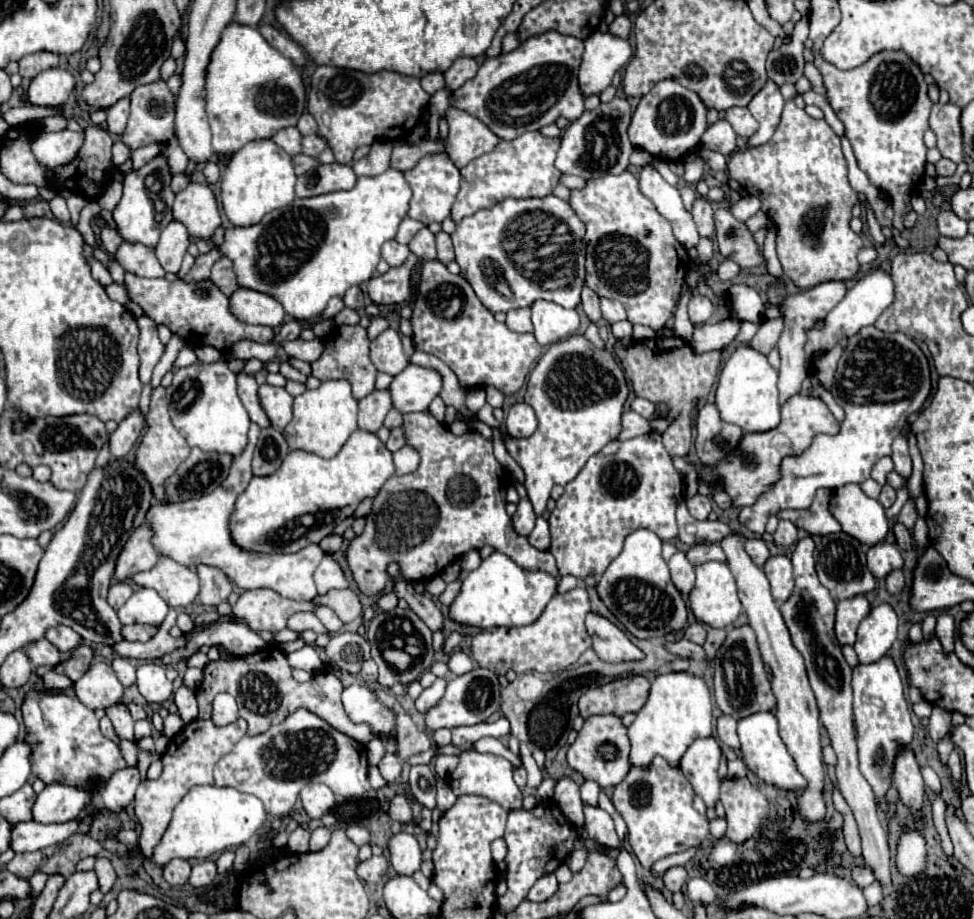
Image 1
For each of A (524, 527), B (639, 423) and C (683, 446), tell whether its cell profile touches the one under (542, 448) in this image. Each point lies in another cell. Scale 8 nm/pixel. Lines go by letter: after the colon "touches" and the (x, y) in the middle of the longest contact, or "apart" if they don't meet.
A: touches (530, 500)
B: touches (621, 422)
C: touches (624, 376)

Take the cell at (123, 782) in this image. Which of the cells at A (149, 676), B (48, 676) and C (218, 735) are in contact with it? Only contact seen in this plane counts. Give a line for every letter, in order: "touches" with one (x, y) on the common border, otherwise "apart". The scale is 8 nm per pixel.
A: apart
B: apart
C: touches (135, 791)

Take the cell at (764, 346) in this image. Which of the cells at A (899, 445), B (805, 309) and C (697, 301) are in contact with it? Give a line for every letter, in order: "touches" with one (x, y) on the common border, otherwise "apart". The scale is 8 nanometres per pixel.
A: apart
B: touches (782, 330)
C: apart

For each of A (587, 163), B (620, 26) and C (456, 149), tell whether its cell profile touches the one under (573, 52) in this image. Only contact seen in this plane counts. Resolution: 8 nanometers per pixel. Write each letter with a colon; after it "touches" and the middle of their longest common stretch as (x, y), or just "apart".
A: touches (578, 116)
B: apart
C: touches (479, 120)

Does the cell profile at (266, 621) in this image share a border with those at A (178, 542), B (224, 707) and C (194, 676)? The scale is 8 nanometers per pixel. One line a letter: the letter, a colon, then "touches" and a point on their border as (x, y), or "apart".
A: touches (275, 592)
B: apart
C: apart

